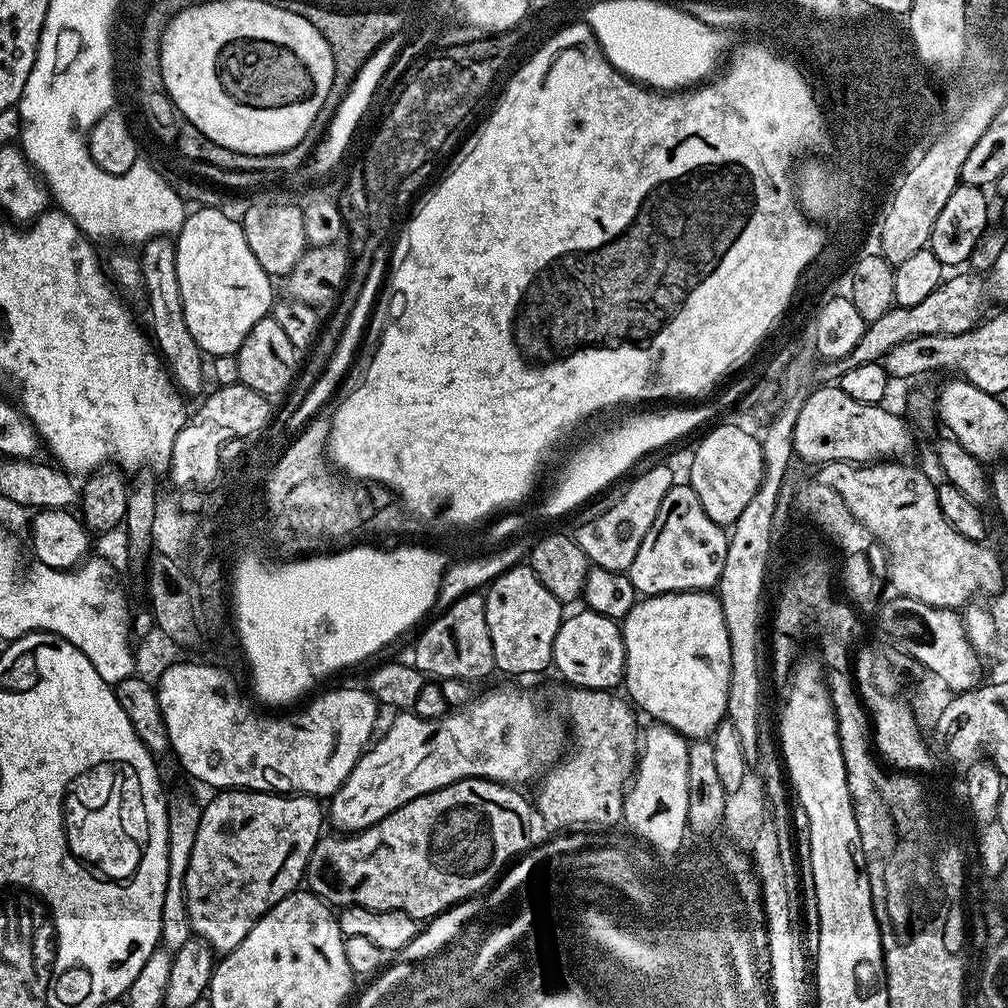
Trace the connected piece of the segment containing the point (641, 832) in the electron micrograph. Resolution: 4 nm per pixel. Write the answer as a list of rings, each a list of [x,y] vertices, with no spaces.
[[[655,722],[642,732],[640,755],[636,771],[624,797],[623,823],[643,843],[652,841],[667,848],[671,854],[681,851],[680,843],[688,826],[688,791],[686,790],[686,766],[689,741],[672,728]]]

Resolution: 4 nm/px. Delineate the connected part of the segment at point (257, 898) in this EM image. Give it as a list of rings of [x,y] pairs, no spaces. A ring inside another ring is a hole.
[[[220,790],[207,805],[203,805],[200,813],[200,825],[198,834],[194,838],[194,850],[190,854],[190,866],[186,870],[186,902],[188,903],[188,913],[195,935],[199,936],[213,952],[217,954],[227,954],[233,952],[250,934],[252,927],[269,912],[282,898],[286,898],[290,893],[297,891],[301,887],[308,870],[308,859],[312,856],[312,851],[316,848],[317,840],[321,839],[320,816],[322,820],[322,808],[315,799],[303,794],[277,794],[274,792],[250,792],[247,790]]]

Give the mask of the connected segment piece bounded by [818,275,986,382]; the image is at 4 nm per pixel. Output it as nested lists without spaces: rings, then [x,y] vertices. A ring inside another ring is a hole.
[[[951,276],[941,280],[940,285],[927,298],[922,298],[922,302],[918,302],[918,306],[889,306],[882,318],[866,325],[858,346],[854,346],[854,350],[850,350],[846,358],[821,363],[818,368],[819,375],[821,372],[828,379],[825,381],[832,382],[846,374],[846,370],[854,370],[854,366],[866,366],[883,361],[888,352],[907,339],[918,338],[920,335],[958,335],[975,328],[985,315],[985,281],[983,284],[976,276]]]

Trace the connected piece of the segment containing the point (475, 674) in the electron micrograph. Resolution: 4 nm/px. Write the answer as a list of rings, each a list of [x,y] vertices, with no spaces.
[[[479,591],[468,592],[454,601],[450,607],[443,609],[439,615],[437,620],[429,619],[423,625],[423,628],[425,627],[424,633],[416,640],[415,668],[422,672],[425,677],[437,676],[437,681],[440,682],[445,680],[477,682],[476,680],[486,679],[491,672],[494,672],[496,663],[494,662],[494,646],[490,642],[490,630],[486,626],[484,596]]]

